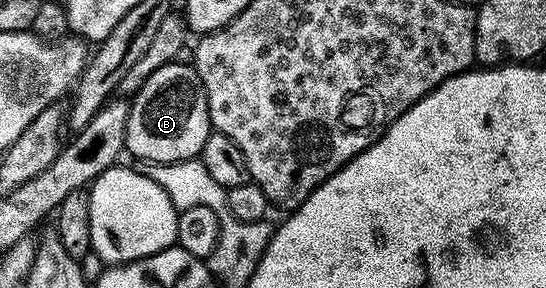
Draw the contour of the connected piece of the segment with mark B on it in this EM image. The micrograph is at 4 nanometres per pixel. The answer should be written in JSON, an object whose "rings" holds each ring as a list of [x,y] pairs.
{"rings":[[[170,63],[159,67],[131,97],[125,147],[130,154],[133,152],[135,156],[142,157],[142,162],[170,165],[176,161],[192,161],[200,158],[203,143],[207,143],[209,138],[211,126],[205,89],[201,86],[197,70],[192,64],[179,64]]]}

